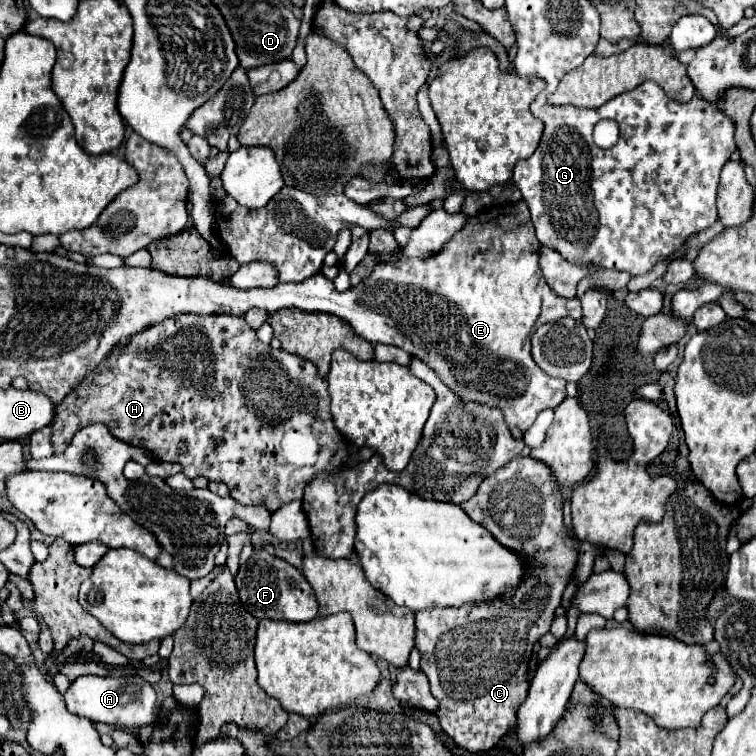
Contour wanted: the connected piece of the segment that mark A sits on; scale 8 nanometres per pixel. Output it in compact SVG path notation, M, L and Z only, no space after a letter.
M79 676L65 692L65 704L73 714L89 718L91 722L103 722L125 730L139 730L143 726L157 726L159 722L163 722L155 690L139 676Z

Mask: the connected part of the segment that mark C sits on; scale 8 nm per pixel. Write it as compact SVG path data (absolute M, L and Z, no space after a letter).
M517 456L499 472L489 474L481 482L475 496L463 502L461 508L473 522L487 528L497 542L525 556L523 560L529 564L527 576L519 584L519 590L515 590L515 594L507 594L507 598L499 598L499 602L415 612L415 646L421 652L421 670L429 678L431 694L439 700L435 714L441 728L455 740L457 746L469 752L485 752L499 746L501 738L515 730L515 714L525 702L529 690L527 672L533 646L551 630L551 620L561 604L563 590L577 566L579 538L575 534L567 534L563 524L563 496L549 466L531 456Z

